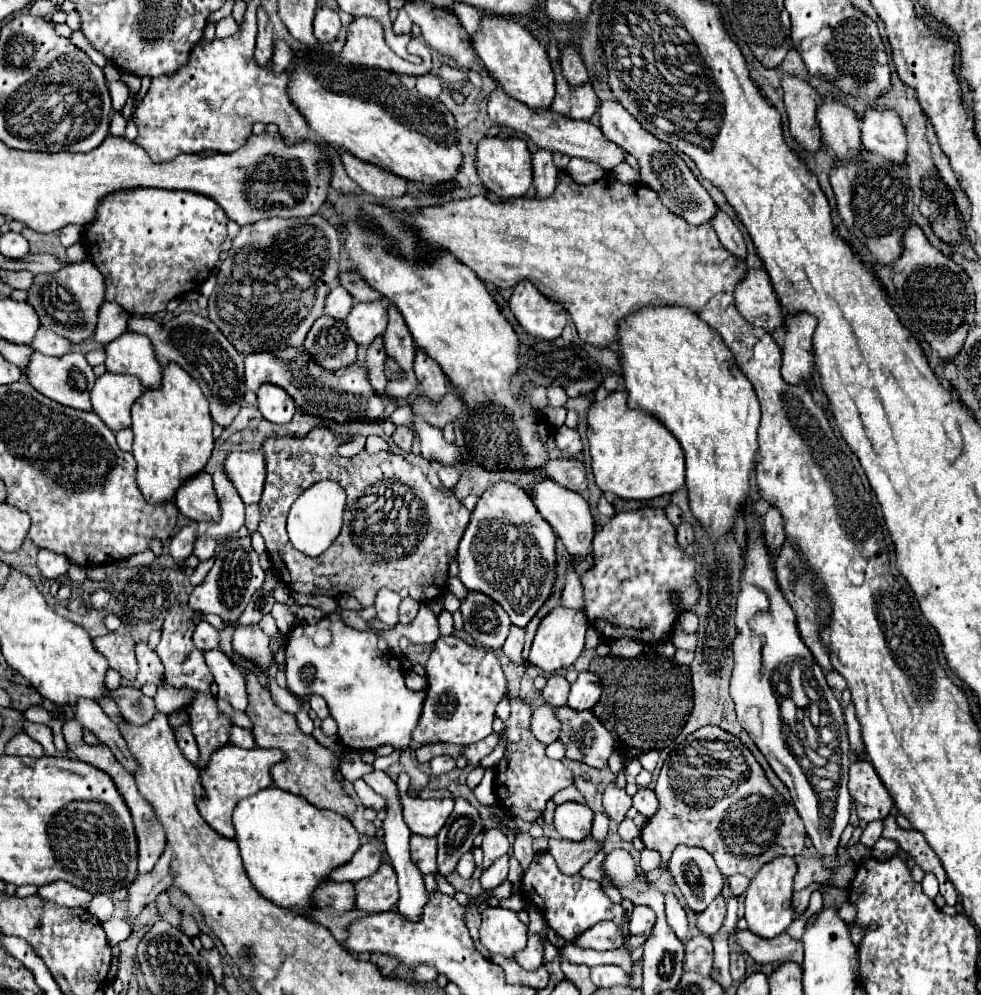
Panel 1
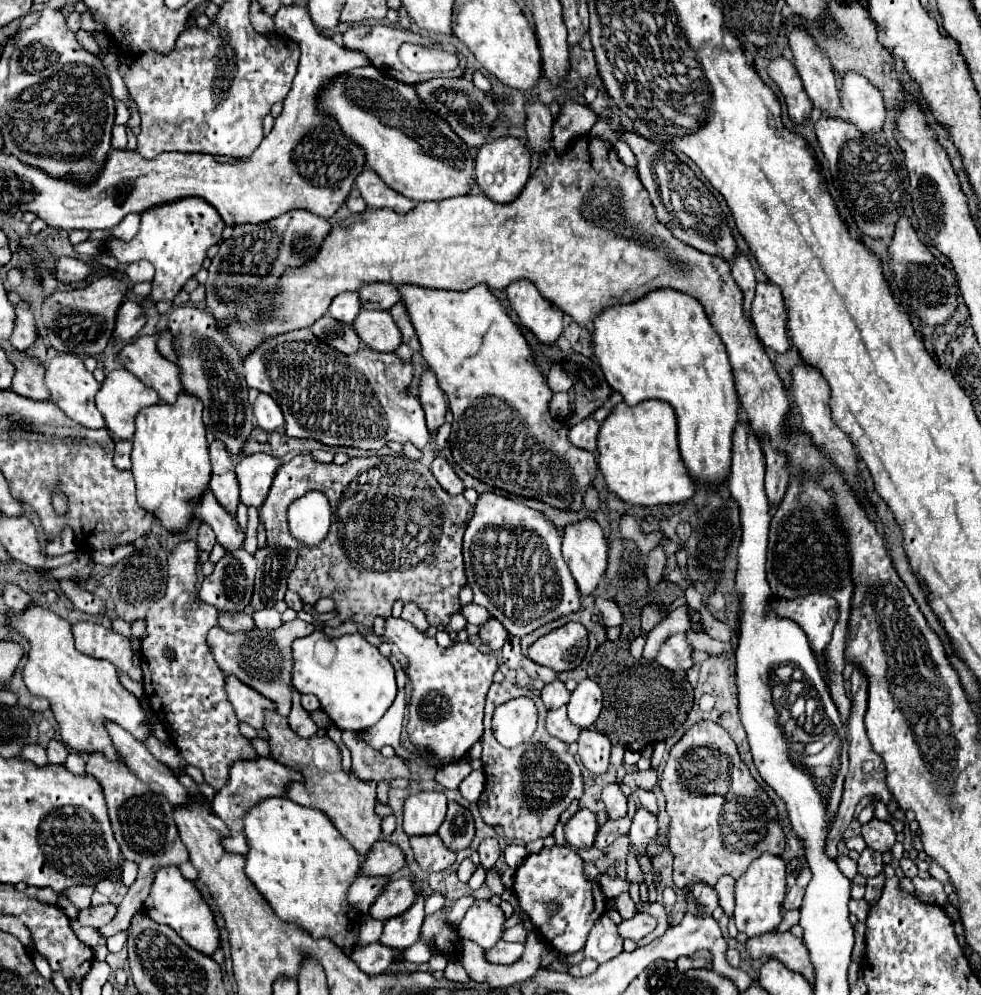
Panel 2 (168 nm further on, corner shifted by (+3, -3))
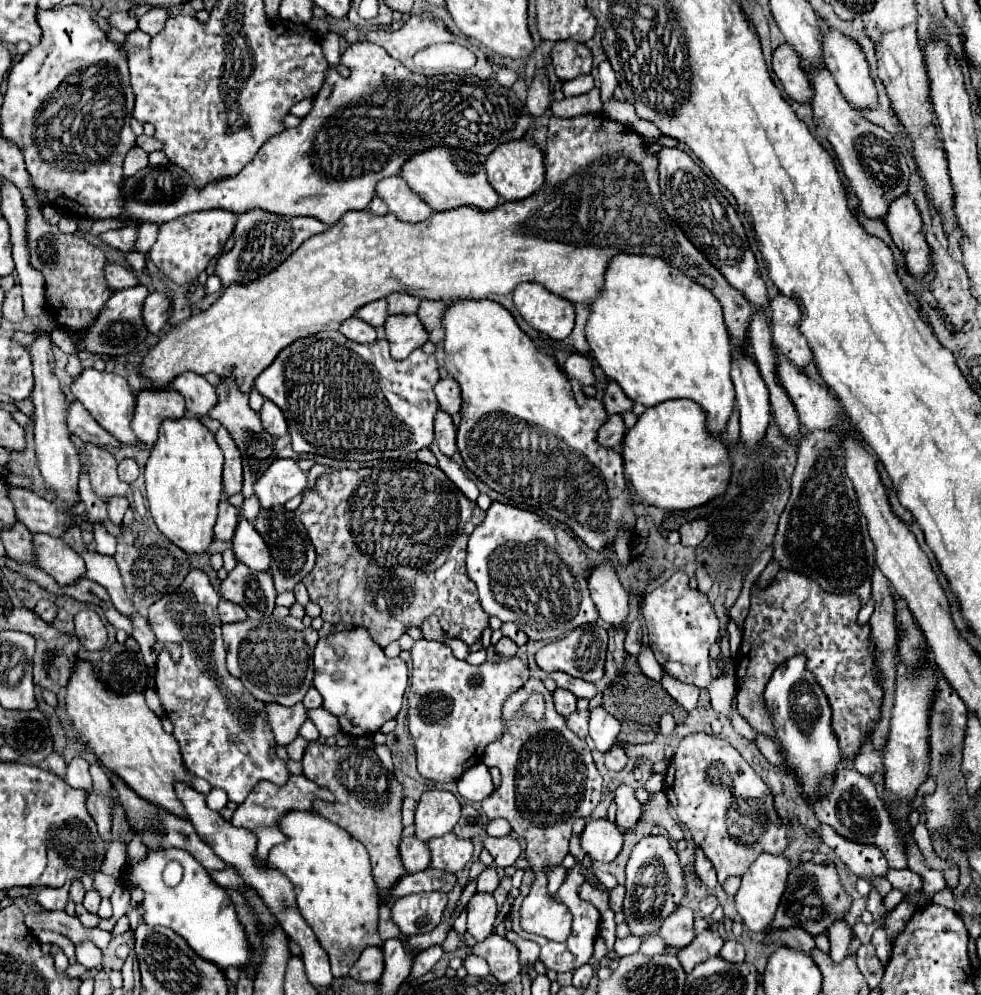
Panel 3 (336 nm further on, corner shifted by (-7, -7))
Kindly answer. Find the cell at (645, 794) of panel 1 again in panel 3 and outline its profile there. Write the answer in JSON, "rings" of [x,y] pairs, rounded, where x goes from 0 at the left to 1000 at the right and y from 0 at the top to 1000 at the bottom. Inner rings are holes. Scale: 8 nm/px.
{"rings":[[[660,840],[651,844],[639,866],[635,905],[635,919],[643,941],[657,943],[660,939],[668,939],[674,933],[676,925],[692,913],[694,903],[698,901],[698,890],[700,886],[696,880],[696,872],[682,844],[678,840]]]}

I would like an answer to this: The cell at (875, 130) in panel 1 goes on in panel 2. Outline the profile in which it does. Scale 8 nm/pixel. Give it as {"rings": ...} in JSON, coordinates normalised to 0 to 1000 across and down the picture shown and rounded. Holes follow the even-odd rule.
{"rings":[[[863,72],[857,84],[859,119],[865,121],[880,135],[900,133],[904,107],[900,94],[878,74]]]}

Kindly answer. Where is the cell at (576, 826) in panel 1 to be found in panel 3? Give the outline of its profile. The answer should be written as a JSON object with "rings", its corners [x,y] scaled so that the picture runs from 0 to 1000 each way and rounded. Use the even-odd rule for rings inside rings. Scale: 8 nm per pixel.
{"rings":[[[600,824],[592,838],[592,852],[607,866],[625,866],[635,852],[635,836],[621,824]]]}

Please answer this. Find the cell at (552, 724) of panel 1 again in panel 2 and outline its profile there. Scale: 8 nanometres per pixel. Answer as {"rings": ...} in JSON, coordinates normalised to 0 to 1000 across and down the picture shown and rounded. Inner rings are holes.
{"rings":[[[574,710],[574,712],[568,712],[568,714],[560,714],[556,730],[558,730],[558,736],[560,736],[564,742],[570,742],[570,744],[576,746],[576,748],[586,746],[588,740],[590,740],[590,732],[578,722],[576,710]]]}

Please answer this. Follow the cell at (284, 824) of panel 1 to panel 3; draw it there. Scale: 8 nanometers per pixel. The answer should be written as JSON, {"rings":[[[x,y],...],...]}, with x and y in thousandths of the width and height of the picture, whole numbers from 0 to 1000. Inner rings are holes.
{"rings":[[[295,816],[284,824],[284,832],[288,832],[288,838],[293,840],[291,848],[282,848],[274,856],[274,870],[288,876],[301,890],[303,896],[303,911],[313,925],[313,929],[319,933],[323,945],[331,953],[335,967],[337,967],[337,977],[341,983],[352,981],[366,959],[376,953],[384,951],[390,953],[390,945],[386,943],[384,937],[384,927],[386,927],[386,896],[384,888],[378,878],[378,864],[372,854],[372,850],[362,844],[354,834],[346,832],[344,828],[335,826],[333,822],[321,818],[321,816]]]}

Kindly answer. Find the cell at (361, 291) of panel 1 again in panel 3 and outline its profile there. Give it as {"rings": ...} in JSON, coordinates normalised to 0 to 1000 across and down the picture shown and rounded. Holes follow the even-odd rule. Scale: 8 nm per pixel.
{"rings":[[[405,293],[403,297],[394,297],[394,304],[397,304],[397,316],[423,316],[429,302]]]}

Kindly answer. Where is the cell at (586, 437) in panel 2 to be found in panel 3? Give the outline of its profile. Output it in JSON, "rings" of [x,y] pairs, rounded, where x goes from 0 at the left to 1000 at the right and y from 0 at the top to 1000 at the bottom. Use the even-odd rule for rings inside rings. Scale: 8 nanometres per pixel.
{"rings":[[[621,418],[621,422],[611,430],[611,446],[615,448],[623,448],[623,450],[631,450],[633,444],[635,444],[635,438],[637,438],[639,430],[635,426],[635,420],[633,418]]]}

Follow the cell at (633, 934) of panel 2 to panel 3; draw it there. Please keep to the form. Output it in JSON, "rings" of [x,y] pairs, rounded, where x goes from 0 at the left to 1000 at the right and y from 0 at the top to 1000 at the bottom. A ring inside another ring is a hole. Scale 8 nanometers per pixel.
{"rings":[[[692,911],[692,913],[676,927],[676,933],[672,935],[672,941],[674,941],[682,951],[700,951],[700,949],[704,949],[706,943],[708,943],[706,927],[708,927],[706,915],[698,913],[698,911]]]}

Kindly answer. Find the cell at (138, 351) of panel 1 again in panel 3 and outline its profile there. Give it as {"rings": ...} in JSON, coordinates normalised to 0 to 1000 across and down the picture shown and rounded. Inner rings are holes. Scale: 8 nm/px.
{"rings":[[[187,374],[174,386],[191,402],[191,418],[209,418],[221,406],[221,392],[207,378]]]}

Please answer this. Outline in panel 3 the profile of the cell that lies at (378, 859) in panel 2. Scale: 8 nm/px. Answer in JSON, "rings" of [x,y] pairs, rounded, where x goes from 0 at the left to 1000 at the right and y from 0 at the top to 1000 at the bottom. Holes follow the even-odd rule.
{"rings":[[[425,840],[411,842],[409,844],[409,864],[411,864],[413,876],[417,878],[433,874],[439,868],[439,856],[435,852],[435,846],[425,844]]]}

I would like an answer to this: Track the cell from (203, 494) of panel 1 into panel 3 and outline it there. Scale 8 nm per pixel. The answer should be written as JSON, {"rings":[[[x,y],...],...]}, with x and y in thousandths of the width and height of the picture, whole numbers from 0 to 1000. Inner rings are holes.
{"rings":[[[248,521],[244,523],[244,529],[238,539],[238,555],[244,565],[254,569],[256,573],[262,575],[274,575],[276,571],[276,557],[264,535]]]}

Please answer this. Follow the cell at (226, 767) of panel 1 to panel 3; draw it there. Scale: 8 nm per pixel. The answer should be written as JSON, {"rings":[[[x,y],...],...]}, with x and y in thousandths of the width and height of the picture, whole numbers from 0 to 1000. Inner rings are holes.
{"rings":[[[297,780],[297,784],[295,784],[291,790],[280,790],[280,788],[276,788],[276,786],[268,786],[268,788],[262,788],[262,790],[258,792],[258,796],[252,800],[252,804],[240,814],[235,828],[242,830],[242,832],[252,832],[252,834],[260,836],[262,842],[264,842],[262,858],[264,858],[266,864],[272,864],[274,854],[276,854],[280,848],[286,848],[286,846],[293,844],[291,838],[288,838],[288,836],[284,834],[284,830],[282,830],[284,822],[286,822],[288,818],[293,818],[293,816],[299,816],[299,814],[313,814],[313,816],[317,816],[321,802],[339,806],[339,800],[337,800],[335,794],[325,792],[321,786],[317,786],[317,784],[311,782],[311,780]]]}

